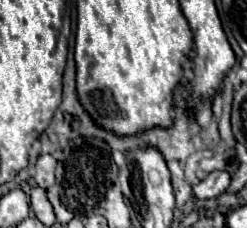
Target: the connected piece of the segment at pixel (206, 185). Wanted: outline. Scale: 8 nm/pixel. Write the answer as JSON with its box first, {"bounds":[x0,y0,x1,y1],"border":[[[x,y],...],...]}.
{"bounds":[194,170,230,200],"border":[[[220,170],[220,172],[208,174],[202,182],[198,182],[198,186],[194,188],[194,192],[196,192],[196,196],[202,198],[202,200],[204,200],[204,198],[216,198],[216,196],[220,196],[222,192],[226,192],[228,184],[230,184],[230,174],[228,174],[226,170]]]}

